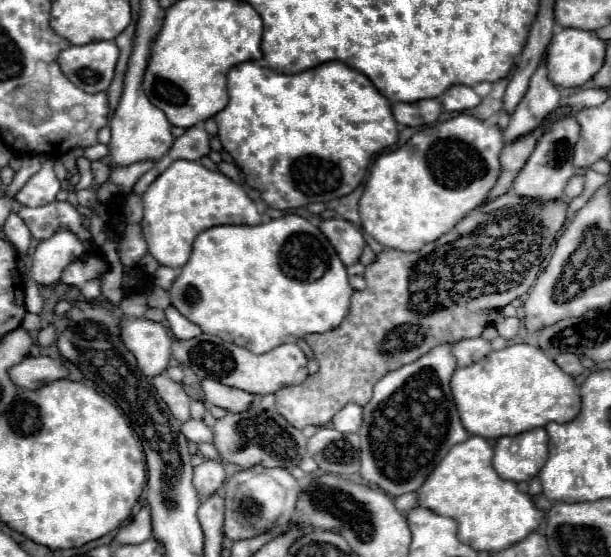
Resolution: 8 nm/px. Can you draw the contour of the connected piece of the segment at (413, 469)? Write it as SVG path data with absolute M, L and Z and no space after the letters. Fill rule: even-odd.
M444 344L434 346L416 362L388 372L374 386L372 400L364 406L364 424L358 432L362 436L360 476L368 484L378 486L392 498L416 492L448 450L468 438L450 390L454 370L452 344Z

